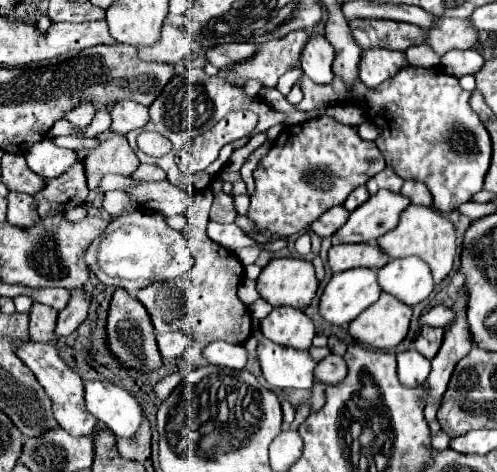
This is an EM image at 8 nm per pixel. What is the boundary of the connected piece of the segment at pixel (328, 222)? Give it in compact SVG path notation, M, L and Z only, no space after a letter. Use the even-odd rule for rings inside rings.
M333 206L329 212L321 214L321 216L309 226L309 230L315 232L317 236L321 236L321 238L333 236L333 234L345 224L347 218L349 218L349 212L347 212L343 206Z

